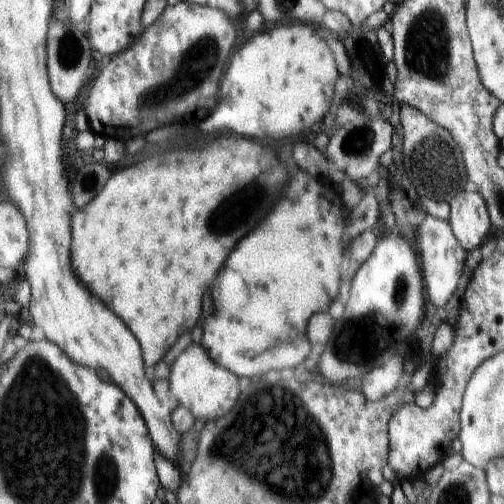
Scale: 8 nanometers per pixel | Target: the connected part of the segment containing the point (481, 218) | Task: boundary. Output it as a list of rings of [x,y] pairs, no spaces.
[[[464,190],[449,205],[451,213],[448,222],[462,248],[466,252],[481,248],[492,225],[483,196],[479,192]]]

